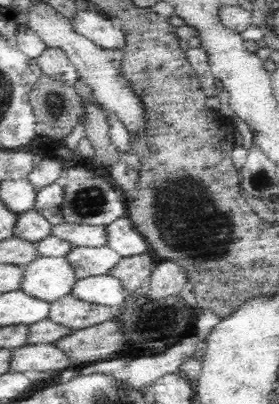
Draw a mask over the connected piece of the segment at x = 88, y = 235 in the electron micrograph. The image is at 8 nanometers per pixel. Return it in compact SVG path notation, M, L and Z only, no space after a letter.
M65 222L53 227L53 235L71 242L74 247L102 247L108 242L107 227Z

